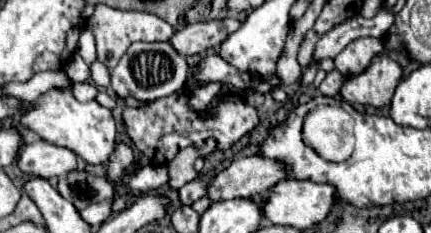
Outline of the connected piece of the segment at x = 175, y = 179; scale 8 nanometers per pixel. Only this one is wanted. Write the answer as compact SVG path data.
M205 139L203 147L185 147L181 149L175 159L171 163L167 163L167 169L169 169L169 191L177 191L179 187L183 187L185 183L193 181L197 177L197 171L193 169L193 163L197 157L207 157L211 155L215 149L215 139Z

